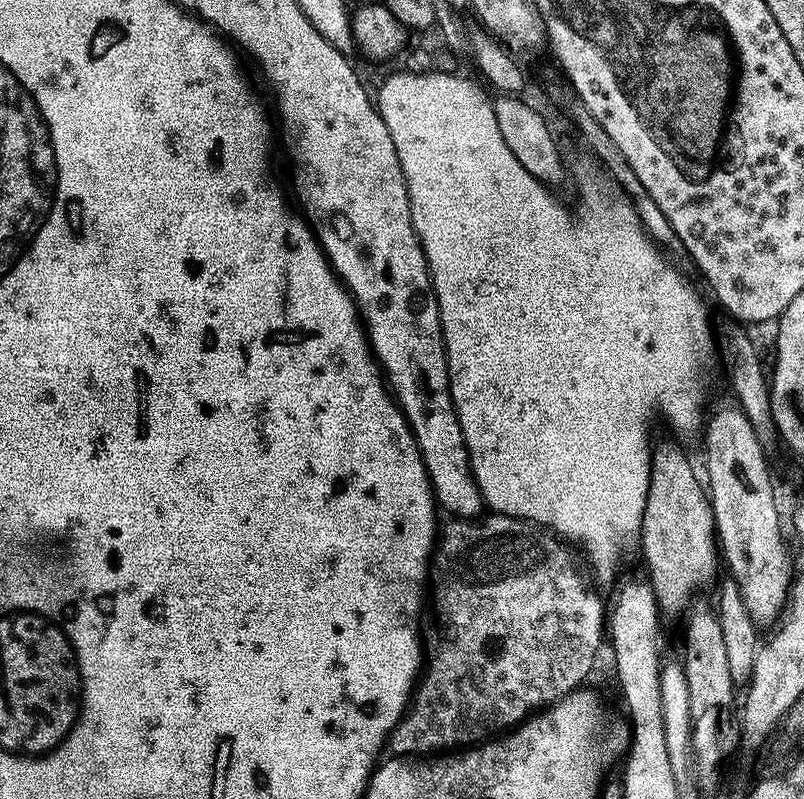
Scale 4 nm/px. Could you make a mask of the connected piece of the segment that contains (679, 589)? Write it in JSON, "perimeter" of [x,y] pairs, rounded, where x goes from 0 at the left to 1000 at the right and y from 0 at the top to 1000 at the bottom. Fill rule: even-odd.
{"perimeter":[[[836,551],[817,554],[811,562],[811,597],[795,685],[799,691],[801,686],[806,716],[811,720],[808,730],[827,767],[850,767],[862,750],[861,740],[869,731],[889,727],[891,710],[898,706],[884,625],[872,597],[871,601],[866,597],[854,568]]]}

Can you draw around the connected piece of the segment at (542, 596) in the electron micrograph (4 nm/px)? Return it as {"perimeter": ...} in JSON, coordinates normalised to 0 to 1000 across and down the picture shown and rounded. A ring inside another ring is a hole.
{"perimeter":[[[603,643],[593,645],[591,648],[567,648],[563,650],[563,656],[558,658],[552,666],[552,672],[547,676],[547,692],[542,696],[542,786],[547,790],[547,797],[542,801],[542,807],[537,811],[537,817],[531,817],[530,835],[526,837],[525,845],[521,847],[520,855],[515,862],[515,870],[511,872],[510,880],[501,896],[498,897],[491,911],[488,912],[485,920],[481,922],[483,931],[489,936],[489,942],[493,944],[537,944],[544,939],[562,939],[568,934],[582,934],[588,929],[596,927],[598,924],[611,922],[613,919],[621,917],[623,914],[636,912],[638,909],[647,905],[649,901],[657,900],[668,889],[675,887],[679,881],[677,871],[687,871],[682,874],[692,874],[698,869],[705,869],[725,854],[730,846],[731,840],[736,836],[736,830],[741,826],[741,820],[746,816],[746,800],[752,800],[754,796],[754,758],[746,752],[746,746],[739,737],[731,736],[731,726],[726,721],[721,721],[721,716],[716,711],[680,711],[677,707],[677,681],[672,677],[672,671],[665,666],[668,662],[663,660],[658,652],[649,651],[644,646],[624,646],[621,643]]]}

